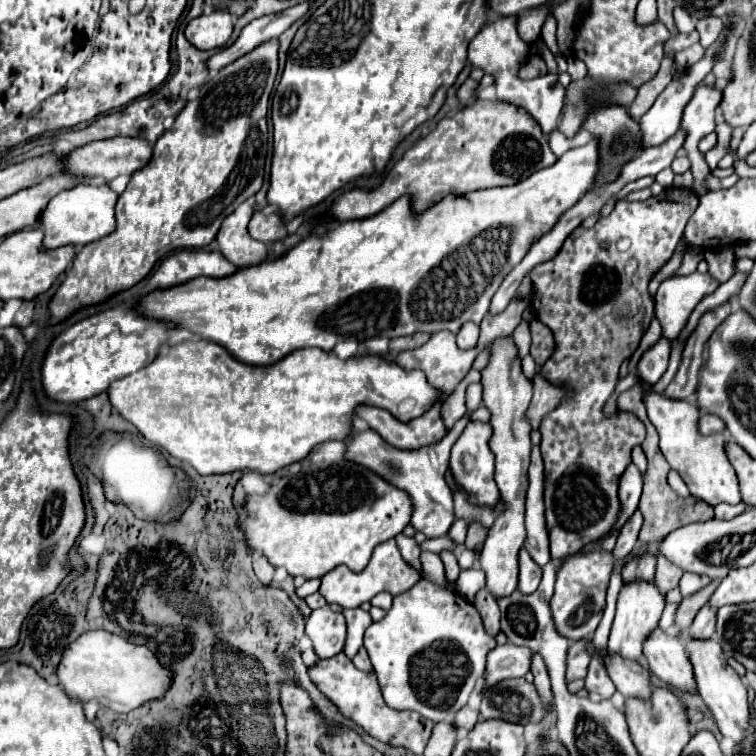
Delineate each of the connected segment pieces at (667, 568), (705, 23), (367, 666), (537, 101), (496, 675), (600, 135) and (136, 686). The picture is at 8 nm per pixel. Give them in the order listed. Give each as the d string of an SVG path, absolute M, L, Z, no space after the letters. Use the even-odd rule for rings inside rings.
M658 558L658 564L656 564L656 584L658 584L658 590L662 594L668 594L672 588L678 586L678 580L682 576L682 568L674 568L674 564L670 564L668 560L664 558Z
M718 16L698 20L698 22L696 22L696 30L698 30L698 34L700 34L700 44L702 44L704 48L710 48L712 44L716 44L718 38L720 38L722 28L724 28L724 22L722 22L722 18L718 18Z
M362 648L354 658L352 658L352 662L354 662L354 666L358 668L358 670L364 670L364 672L374 672L374 666L372 666L372 662L370 662L370 658L368 658L368 652L366 652L366 648Z
M500 16L496 22L486 24L468 46L468 60L472 66L482 68L484 74L494 78L498 100L510 100L516 106L522 106L538 124L544 134L550 134L558 126L558 116L564 104L564 86L558 82L556 74L546 74L532 80L520 78L520 68L528 56L530 44L524 42L518 34L518 16Z
M510 642L490 650L484 672L484 688L480 694L486 694L500 680L524 676L530 670L530 654L532 650L528 650L526 646L516 646Z
M614 106L592 112L582 128L590 130L600 140L600 156L604 156L604 160L600 160L596 186L606 184L622 164L636 156L640 140L638 124L628 116L626 108Z
M90 630L62 652L62 660L56 666L56 678L58 684L80 702L96 700L108 710L130 712L148 700L160 698L172 682L172 672L160 666L146 646L130 644L106 630Z

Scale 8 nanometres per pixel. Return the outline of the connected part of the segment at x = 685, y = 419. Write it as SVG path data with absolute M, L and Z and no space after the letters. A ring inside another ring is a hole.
M628 374L626 378L622 378L616 384L614 394L604 407L604 413L613 414L615 412L615 400L619 394L634 388L634 384L642 386L642 400L644 400L644 406L648 410L650 422L656 426L656 430L660 434L660 450L662 450L664 458L668 460L670 468L674 468L682 476L682 480L686 482L690 494L694 498L700 498L700 500L708 502L710 506L716 506L720 502L738 504L740 502L738 478L734 476L734 468L732 468L732 464L728 462L728 458L724 454L726 438L722 434L714 434L714 436L700 436L698 434L696 424L698 424L700 410L694 404L690 404L688 400L668 398L662 392L652 392L652 384L638 378L638 374Z

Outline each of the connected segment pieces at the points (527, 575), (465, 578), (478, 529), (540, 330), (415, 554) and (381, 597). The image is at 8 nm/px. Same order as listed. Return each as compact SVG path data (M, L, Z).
M526 548L520 550L518 554L518 562L520 562L520 580L518 580L518 590L522 594L532 594L542 578L542 568L538 568L538 564L534 564L534 560L530 558L530 554L526 552Z
M467 569L462 570L456 581L456 590L460 596L472 603L474 592L478 592L480 588L486 585L486 576L482 570Z
M478 520L470 522L470 524L468 524L466 548L468 548L468 550L472 550L472 552L476 552L476 548L478 548L480 544L484 544L486 536L488 536L488 528L484 528L484 526L482 526Z
M538 318L530 322L530 334L532 334L532 344L530 344L530 356L538 366L542 366L556 350L556 340L552 330L542 324Z
M398 534L396 536L396 542L398 542L398 548L400 548L400 552L402 552L402 556L404 556L404 560L408 562L408 564L412 564L418 572L420 572L420 546L418 546L418 542L414 540L414 538L410 538L410 536L404 536L404 534Z
M380 592L380 594L376 594L376 596L370 600L370 604L372 604L372 606L378 606L378 608L382 608L382 610L390 610L392 600L394 600L394 596L392 596L390 592Z

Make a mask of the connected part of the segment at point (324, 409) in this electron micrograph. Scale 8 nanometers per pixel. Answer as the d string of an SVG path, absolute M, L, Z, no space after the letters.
M186 340L168 346L156 356L154 364L138 370L136 376L112 382L108 388L108 400L122 418L130 420L148 442L164 448L178 460L190 462L198 474L226 474L234 470L272 474L282 466L302 460L320 442L344 440L350 434L350 426L342 422L342 416L354 414L358 404L384 408L398 420L410 422L422 416L436 396L438 392L426 382L420 370L404 372L400 366L388 364L372 354L340 360L332 352L302 348L274 364L250 366L230 356L220 344L208 340Z

